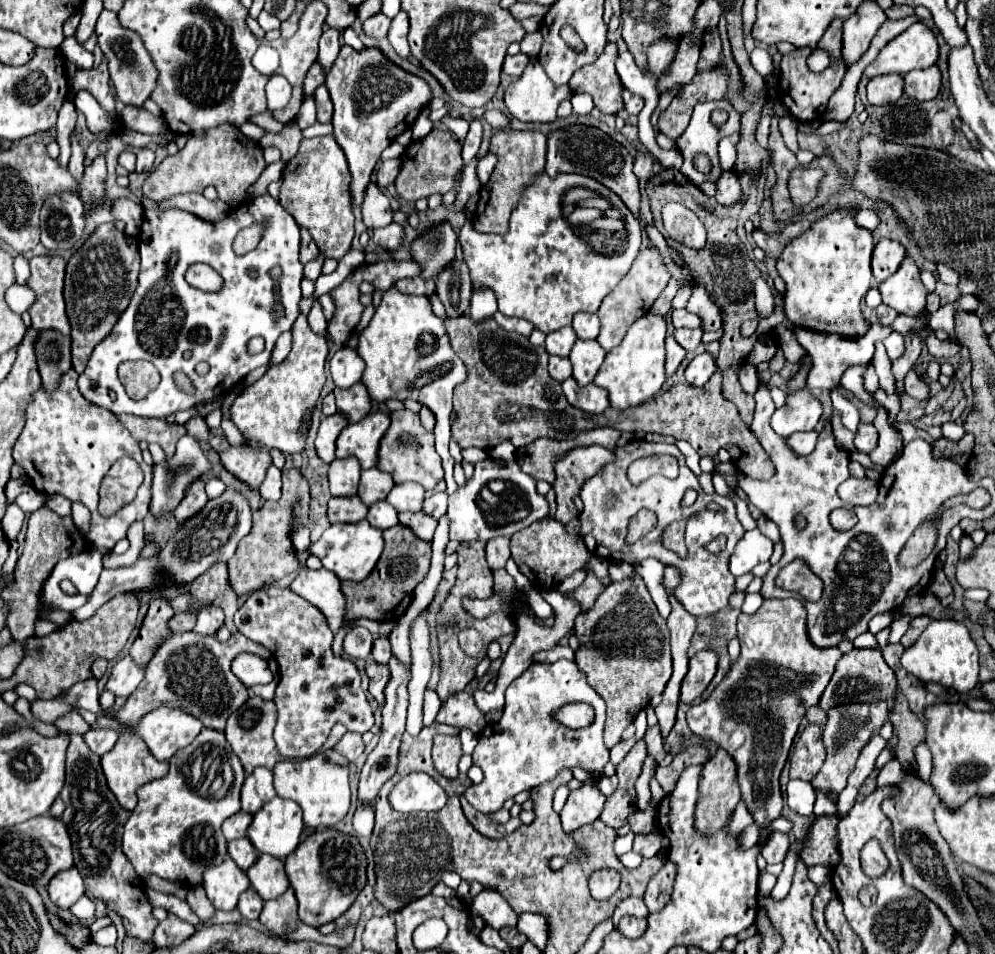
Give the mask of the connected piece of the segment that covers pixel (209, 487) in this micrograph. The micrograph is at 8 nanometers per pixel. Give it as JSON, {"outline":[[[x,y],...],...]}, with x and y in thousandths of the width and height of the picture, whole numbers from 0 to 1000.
{"outline":[[[211,501],[211,503],[207,505],[207,518],[209,518],[209,522],[221,520],[225,514],[227,514],[227,509],[225,509],[225,505],[223,505],[221,501]]]}

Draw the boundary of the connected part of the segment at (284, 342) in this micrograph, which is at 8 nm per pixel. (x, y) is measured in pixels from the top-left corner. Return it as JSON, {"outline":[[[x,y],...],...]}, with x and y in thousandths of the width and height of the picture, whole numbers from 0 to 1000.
{"outline":[[[292,346],[283,349],[274,367],[271,382],[279,383],[287,376],[293,364],[293,349]]]}

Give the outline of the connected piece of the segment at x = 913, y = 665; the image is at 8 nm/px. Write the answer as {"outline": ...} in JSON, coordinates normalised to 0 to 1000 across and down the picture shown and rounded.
{"outline":[[[937,650],[923,673],[909,681],[907,698],[927,715],[941,715],[965,727],[973,727],[983,719],[983,679],[973,658],[959,650]]]}

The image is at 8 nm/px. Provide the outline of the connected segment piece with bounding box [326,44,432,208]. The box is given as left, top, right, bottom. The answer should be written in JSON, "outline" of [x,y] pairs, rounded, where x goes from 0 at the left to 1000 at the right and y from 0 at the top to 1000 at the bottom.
{"outline":[[[346,46],[328,80],[328,90],[336,107],[336,145],[346,157],[352,174],[352,205],[354,218],[358,218],[366,210],[368,195],[372,193],[374,178],[384,157],[388,157],[406,136],[414,134],[420,119],[432,109],[434,96],[424,82],[396,69],[378,50],[358,55]]]}

